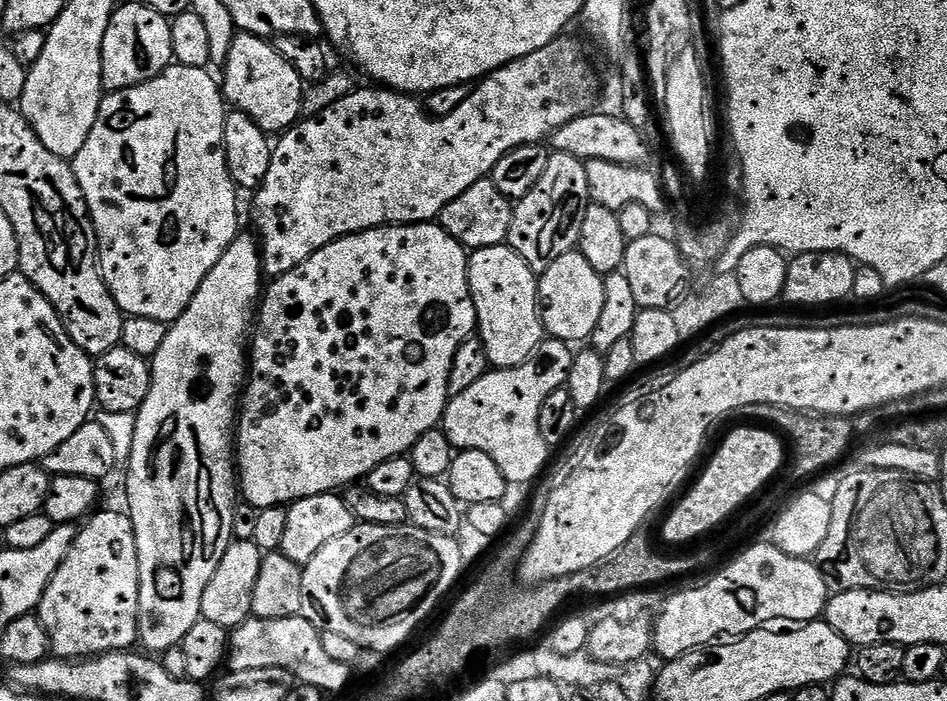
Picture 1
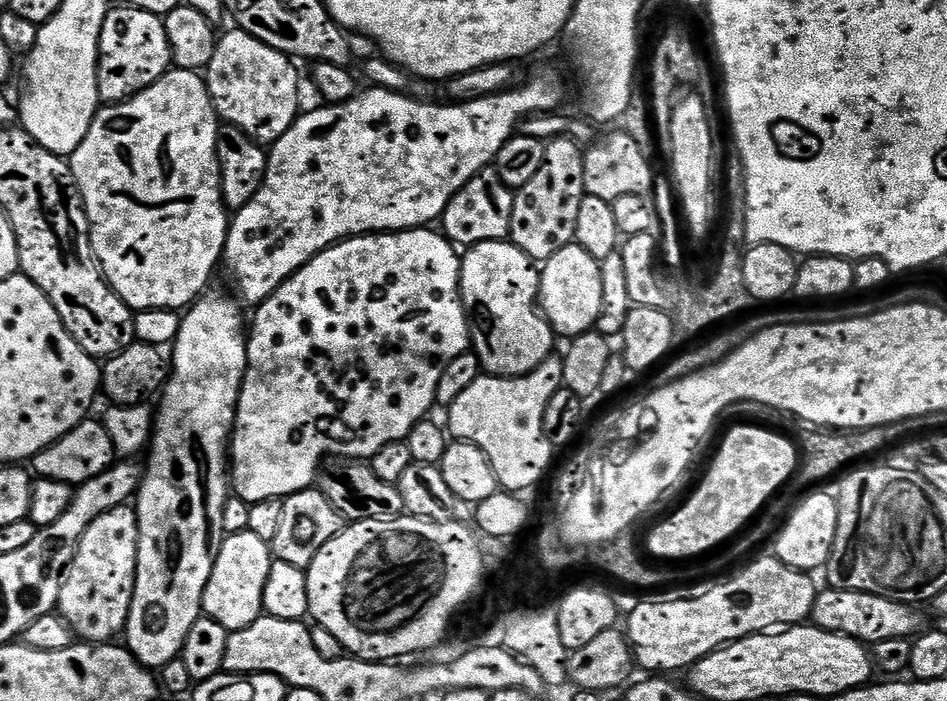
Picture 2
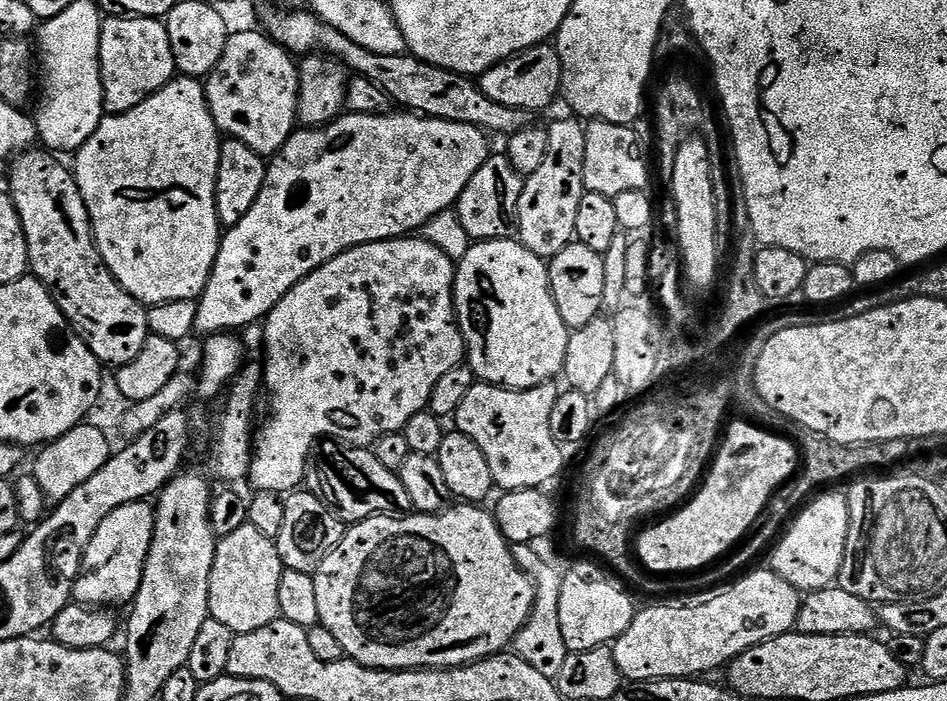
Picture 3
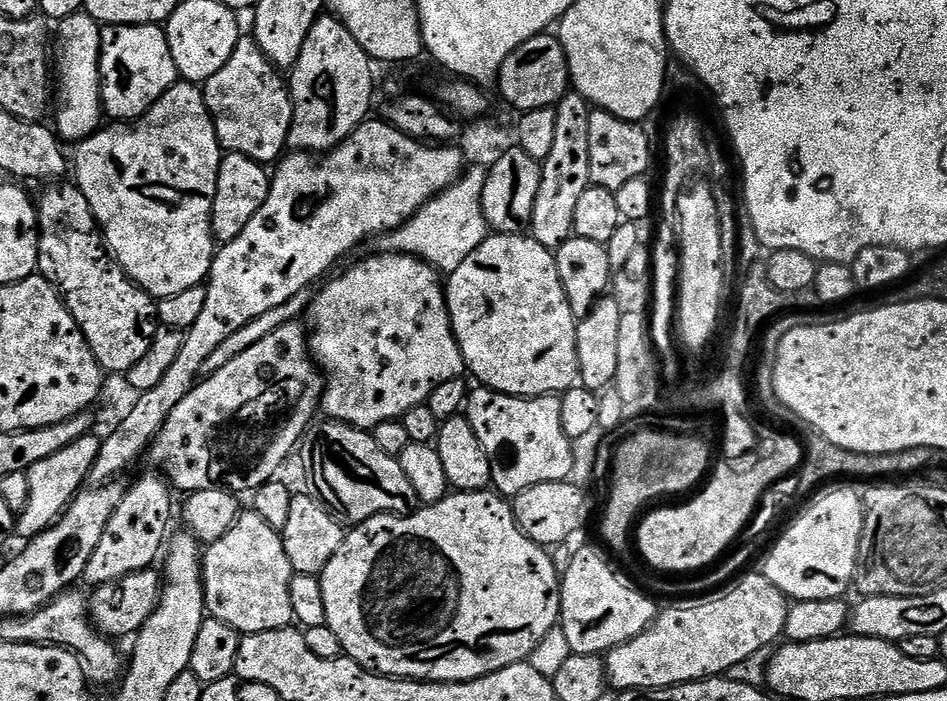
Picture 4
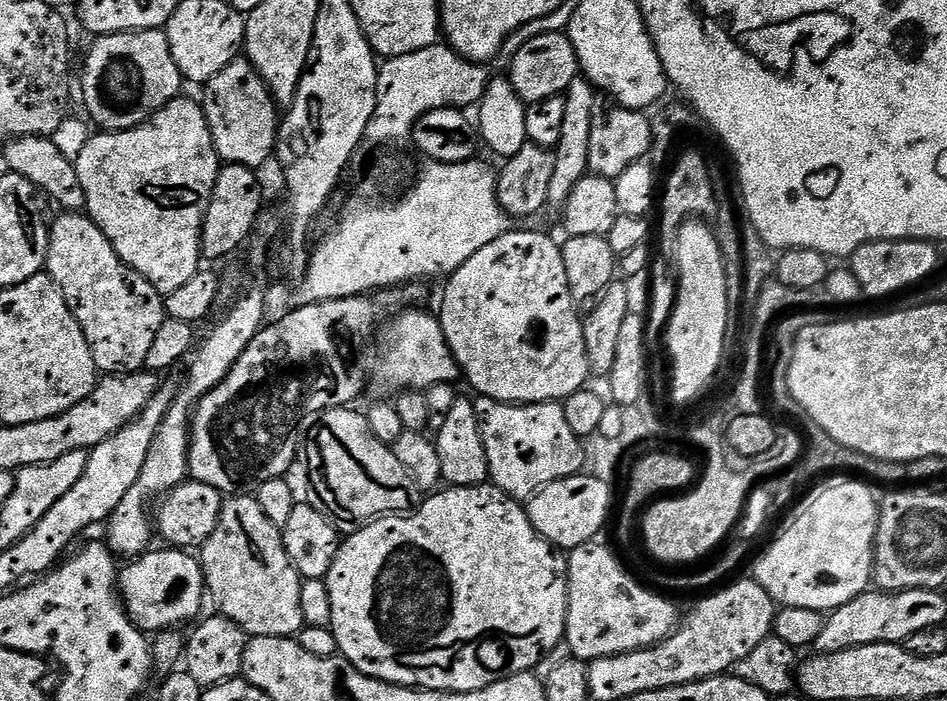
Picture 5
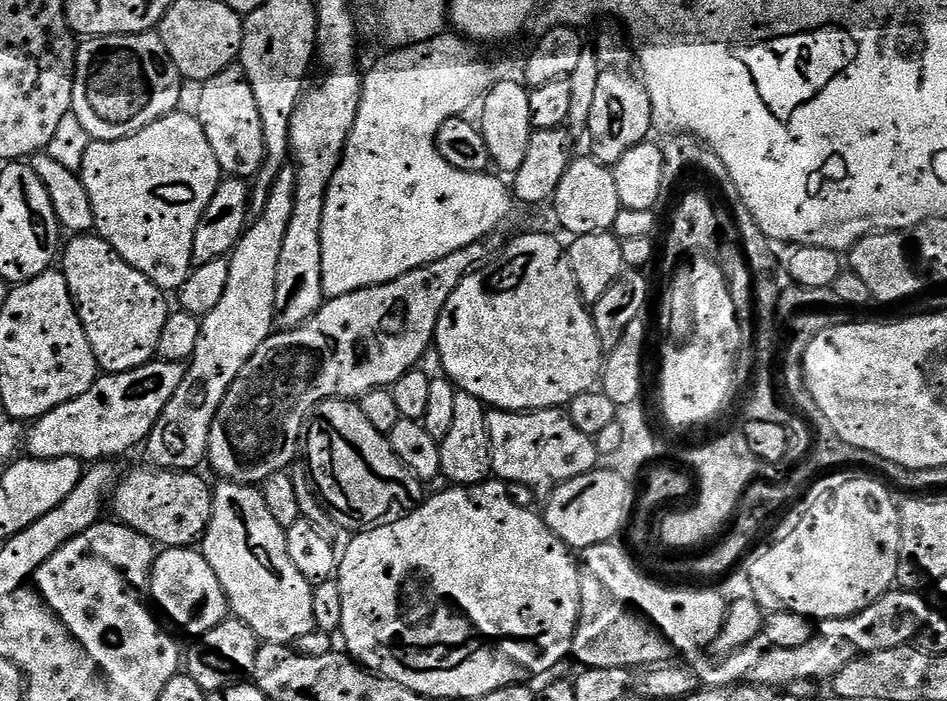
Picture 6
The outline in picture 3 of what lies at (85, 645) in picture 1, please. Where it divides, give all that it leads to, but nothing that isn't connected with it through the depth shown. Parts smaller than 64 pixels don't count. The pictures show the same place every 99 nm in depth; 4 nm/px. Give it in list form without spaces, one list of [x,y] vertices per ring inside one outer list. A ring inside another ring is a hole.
[[[135,500],[126,506],[118,506],[118,510],[114,510],[114,514],[110,514],[110,518],[106,518],[102,526],[98,526],[98,530],[94,530],[94,538],[90,538],[84,551],[84,560],[80,563],[80,577],[72,588],[75,603],[89,606],[117,606],[116,604],[128,606],[135,601],[144,577],[146,558],[150,554],[155,521],[153,505],[143,500]]]

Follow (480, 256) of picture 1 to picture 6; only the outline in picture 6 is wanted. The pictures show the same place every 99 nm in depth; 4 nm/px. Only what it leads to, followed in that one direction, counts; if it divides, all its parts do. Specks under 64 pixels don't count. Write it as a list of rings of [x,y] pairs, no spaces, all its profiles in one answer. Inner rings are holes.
[[[528,232],[525,236],[516,236],[508,245],[503,245],[502,251],[483,268],[476,269],[462,282],[458,282],[457,288],[446,298],[446,306],[442,306],[442,314],[438,318],[438,326],[434,337],[434,352],[440,355],[440,364],[443,375],[447,376],[457,389],[462,392],[474,394],[486,406],[505,412],[540,412],[543,408],[563,409],[578,394],[593,391],[597,387],[602,376],[602,369],[606,359],[606,353],[600,347],[598,336],[594,330],[592,313],[589,305],[580,297],[578,286],[574,282],[574,274],[568,265],[568,257],[565,249],[552,236],[544,232]]]

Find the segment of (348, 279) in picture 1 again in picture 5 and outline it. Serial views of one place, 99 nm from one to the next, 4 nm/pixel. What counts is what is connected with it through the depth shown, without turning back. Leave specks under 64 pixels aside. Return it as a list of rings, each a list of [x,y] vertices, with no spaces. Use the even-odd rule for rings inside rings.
[[[413,306],[391,317],[392,325],[384,332],[384,353],[376,364],[376,373],[370,376],[371,387],[373,384],[380,395],[377,397],[388,398],[409,390],[427,390],[461,379],[460,367],[446,342],[439,319],[424,310]]]

